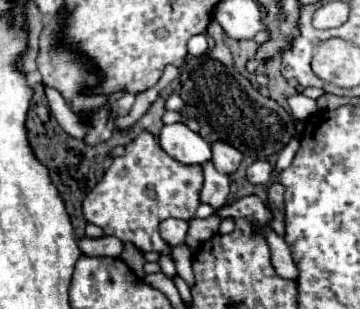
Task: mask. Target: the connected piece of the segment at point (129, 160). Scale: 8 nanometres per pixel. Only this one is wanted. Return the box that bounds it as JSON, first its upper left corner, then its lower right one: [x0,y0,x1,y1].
[84,132,202,280]

